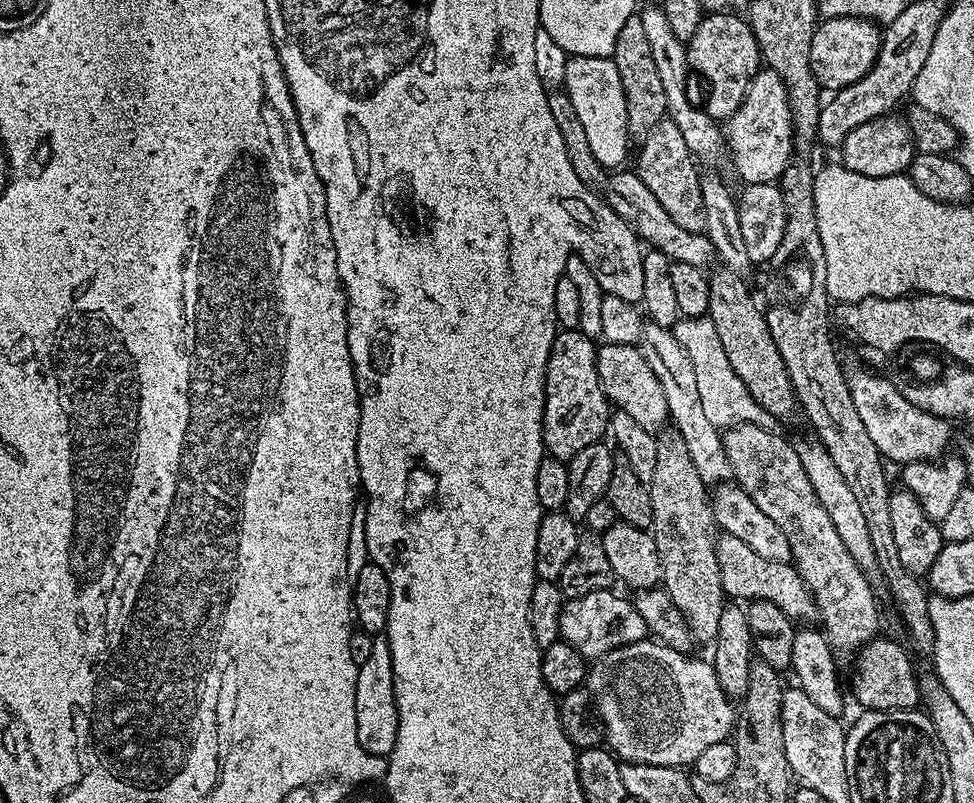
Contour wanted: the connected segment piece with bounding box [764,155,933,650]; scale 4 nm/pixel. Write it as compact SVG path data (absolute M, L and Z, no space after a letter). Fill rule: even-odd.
M797 155L788 161L786 170L778 181L778 187L784 205L786 206L786 234L782 234L782 242L778 250L774 250L774 258L770 262L772 277L768 280L768 304L764 317L770 326L770 338L774 338L774 346L778 346L778 354L782 354L782 362L786 362L786 370L790 374L792 388L796 391L796 403L799 411L804 411L806 419L812 423L815 439L834 458L834 466L842 473L846 486L850 486L858 507L866 517L866 527L870 529L870 543L874 546L874 558L878 558L878 566L884 577L885 589L894 600L898 612L906 624L911 640L924 650L933 644L933 623L930 622L929 595L925 585L898 559L898 546L894 543L894 529L890 523L890 494L893 489L888 485L888 476L884 473L886 460L874 446L861 415L850 396L850 388L844 378L844 368L836 358L836 350L832 346L832 336L828 333L828 316L830 320L830 297L826 290L826 252L822 250L822 234L818 234L818 216L814 210L814 182L817 173L812 173L808 160Z

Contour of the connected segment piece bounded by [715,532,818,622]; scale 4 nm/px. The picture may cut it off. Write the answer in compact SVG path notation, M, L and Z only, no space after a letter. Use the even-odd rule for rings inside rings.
M720 532L715 539L718 570L722 574L725 597L736 602L774 602L774 606L778 606L778 610L782 610L782 614L794 622L812 622L817 619L816 603L795 564L770 562L770 558L760 557L755 550L750 550L750 546L746 546L746 542L734 538L734 534Z

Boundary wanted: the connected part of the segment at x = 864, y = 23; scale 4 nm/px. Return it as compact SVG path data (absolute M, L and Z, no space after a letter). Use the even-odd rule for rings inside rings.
M860 16L821 19L810 42L810 70L814 70L814 78L818 78L821 89L835 94L863 78L878 58L881 35L881 29L873 21Z

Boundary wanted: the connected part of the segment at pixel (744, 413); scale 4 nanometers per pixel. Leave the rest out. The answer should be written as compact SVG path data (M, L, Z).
M689 317L677 321L677 324L671 325L671 330L674 338L682 342L682 350L690 354L690 362L694 362L694 375L698 378L698 395L702 397L702 410L708 421L714 422L714 426L721 430L733 428L735 424L757 424L763 428L775 429L778 424L776 417L762 410L762 406L752 397L750 390L746 390L742 378L738 378L738 374L734 372L734 366L730 366L730 358L726 358L726 350L722 350L722 338L718 338L718 330L714 330L712 320L705 319L699 322L697 317Z

